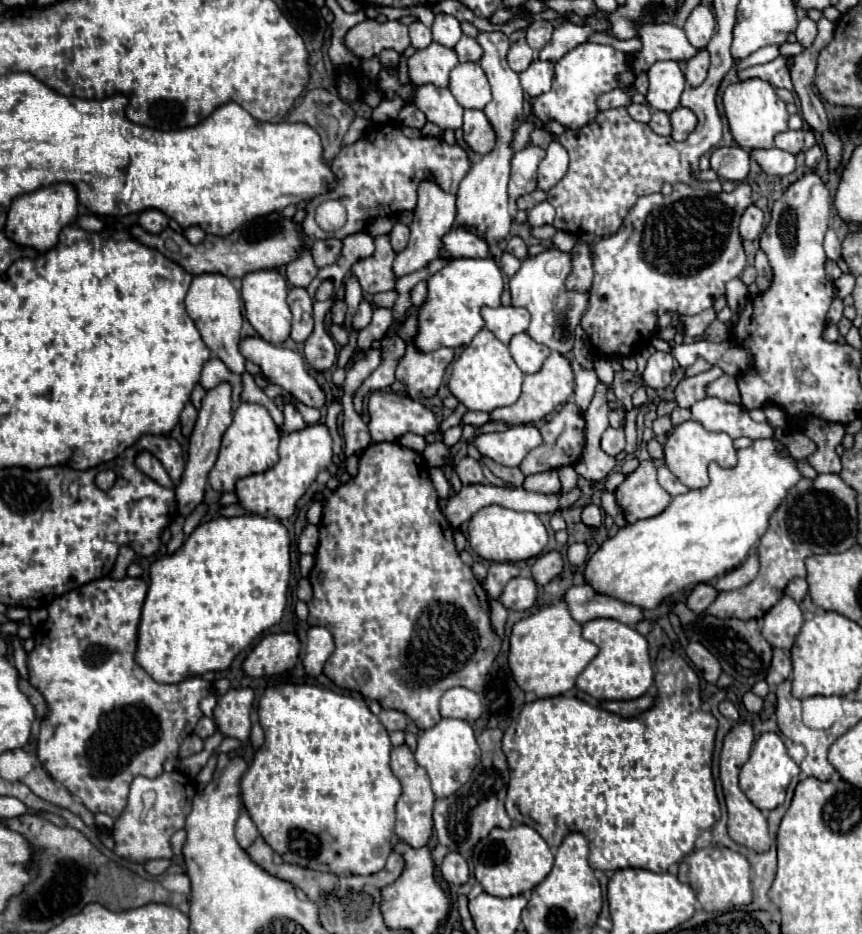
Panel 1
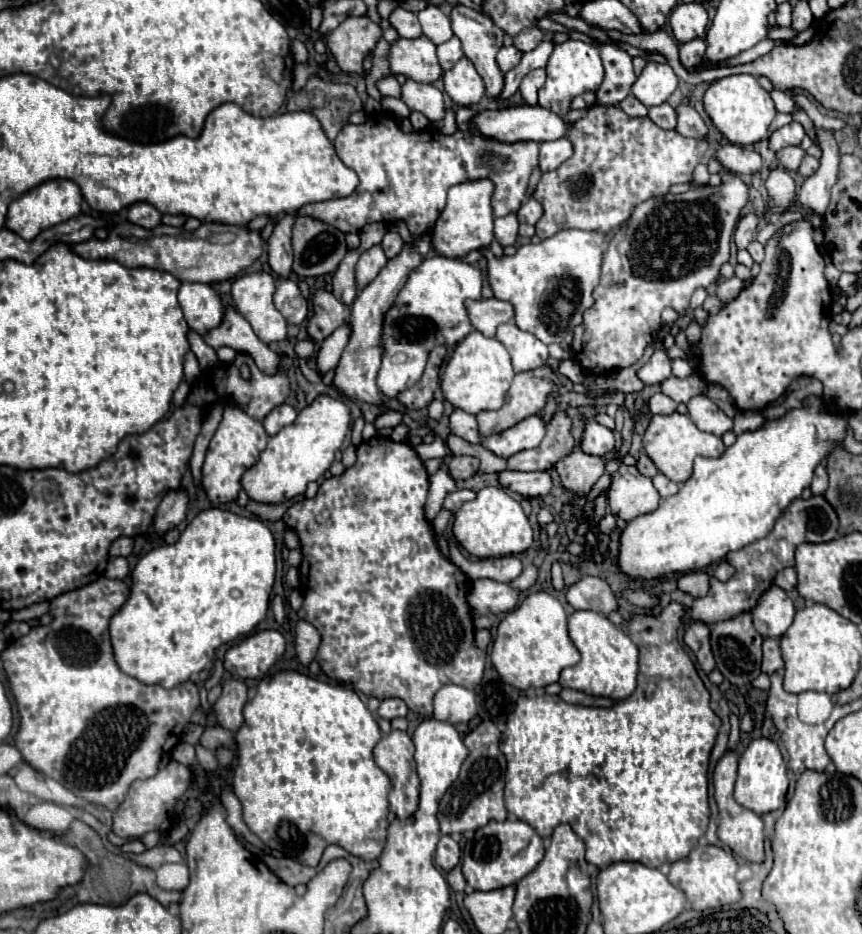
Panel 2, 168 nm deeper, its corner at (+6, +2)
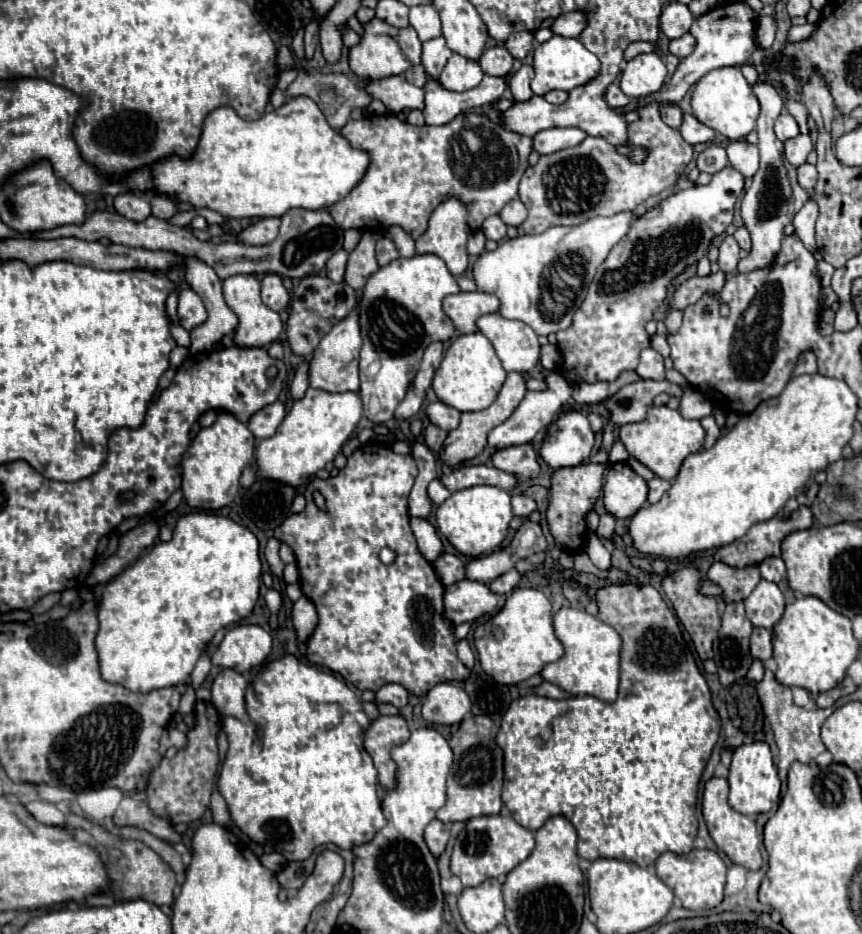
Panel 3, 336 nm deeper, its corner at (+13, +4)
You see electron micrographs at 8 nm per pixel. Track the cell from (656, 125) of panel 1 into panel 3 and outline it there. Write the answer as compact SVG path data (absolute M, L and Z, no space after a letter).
M671 103L661 105L661 119L669 127L675 127L677 129L681 125L681 117L683 117L683 111L677 105L671 105Z

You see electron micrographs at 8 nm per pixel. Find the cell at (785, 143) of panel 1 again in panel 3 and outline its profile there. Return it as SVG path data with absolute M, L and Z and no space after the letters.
M783 109L777 123L775 123L775 135L779 141L787 141L791 137L797 137L799 135L799 127L797 127L797 121Z

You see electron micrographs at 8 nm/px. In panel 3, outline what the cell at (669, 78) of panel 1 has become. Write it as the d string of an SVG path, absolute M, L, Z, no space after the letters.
M643 53L627 61L621 71L621 91L631 99L641 99L653 95L663 87L667 79L667 69L657 53Z

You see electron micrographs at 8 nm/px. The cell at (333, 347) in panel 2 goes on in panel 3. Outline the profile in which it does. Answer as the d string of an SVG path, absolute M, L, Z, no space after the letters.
M307 359L301 361L301 365L297 367L297 373L295 373L295 379L291 383L291 395L293 399L301 399L305 395L305 391L309 389L309 375L307 375Z

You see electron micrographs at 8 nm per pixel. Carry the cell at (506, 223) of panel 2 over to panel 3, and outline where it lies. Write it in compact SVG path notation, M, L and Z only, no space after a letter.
M491 215L483 221L483 227L481 231L485 233L487 239L493 239L493 241L503 241L507 237L507 225L501 221L499 215Z

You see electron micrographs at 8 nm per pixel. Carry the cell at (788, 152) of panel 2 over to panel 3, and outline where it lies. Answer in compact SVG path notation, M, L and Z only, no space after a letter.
M797 135L795 139L785 141L785 159L793 165L799 167L801 163L807 161L809 151L813 149L813 141L809 135Z

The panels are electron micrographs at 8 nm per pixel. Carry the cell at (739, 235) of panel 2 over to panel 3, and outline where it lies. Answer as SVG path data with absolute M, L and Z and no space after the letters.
M725 237L721 247L719 247L719 269L723 273L733 273L737 269L739 261L739 245L735 243L733 237Z

